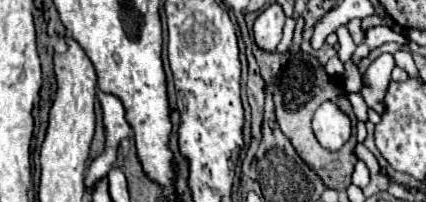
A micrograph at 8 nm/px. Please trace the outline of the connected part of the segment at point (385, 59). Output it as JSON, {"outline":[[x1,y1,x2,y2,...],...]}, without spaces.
{"outline":[[382,53,376,61,370,63,370,67,364,73,364,85,360,89,360,93,366,99,366,105,376,109,378,113,382,113,382,97,386,93,388,81,390,81,390,73,394,69,394,57,392,53]]}

